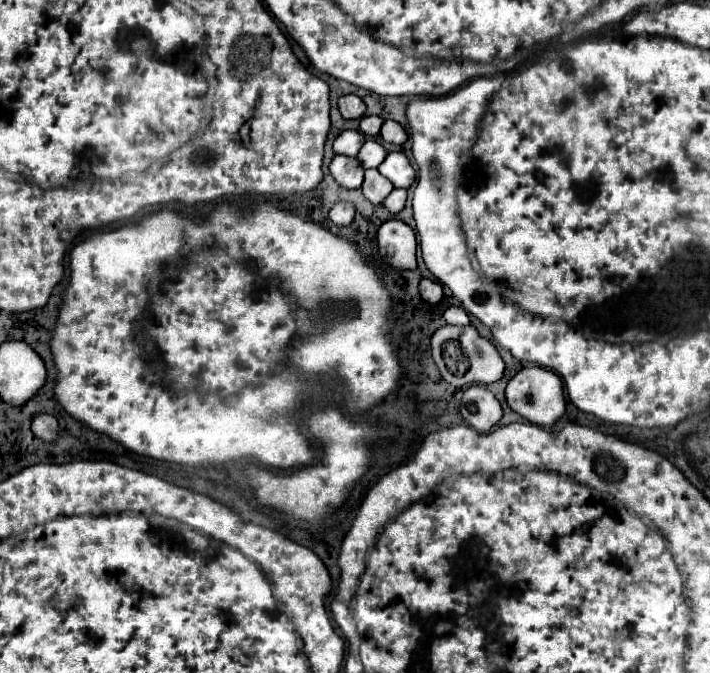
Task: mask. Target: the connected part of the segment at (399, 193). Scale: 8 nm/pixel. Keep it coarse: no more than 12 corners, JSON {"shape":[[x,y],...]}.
{"shape":[[394,189],[384,207],[392,215],[406,205],[406,189]]}

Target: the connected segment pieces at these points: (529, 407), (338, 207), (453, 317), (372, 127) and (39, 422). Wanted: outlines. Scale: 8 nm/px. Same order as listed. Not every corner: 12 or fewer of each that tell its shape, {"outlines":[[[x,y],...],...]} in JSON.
{"outlines":[[[526,367],[506,401],[526,421],[554,427],[566,411],[562,379]],[[336,203],[330,219],[336,227],[350,225],[354,207]],[[452,305],[444,311],[448,325],[466,327],[468,313]],[[362,117],[360,131],[376,137],[382,127],[380,117]],[[40,413],[32,419],[32,433],[42,441],[56,441],[58,421]]]}

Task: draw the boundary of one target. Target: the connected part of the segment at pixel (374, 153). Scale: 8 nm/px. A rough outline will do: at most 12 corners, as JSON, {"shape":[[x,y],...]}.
{"shape":[[366,139],[358,153],[364,169],[378,167],[388,151],[374,139]]}

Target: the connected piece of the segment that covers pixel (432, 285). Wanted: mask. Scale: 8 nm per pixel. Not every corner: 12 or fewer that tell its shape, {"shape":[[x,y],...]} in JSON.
{"shape":[[432,279],[420,281],[420,295],[436,305],[442,299],[442,285]]}

